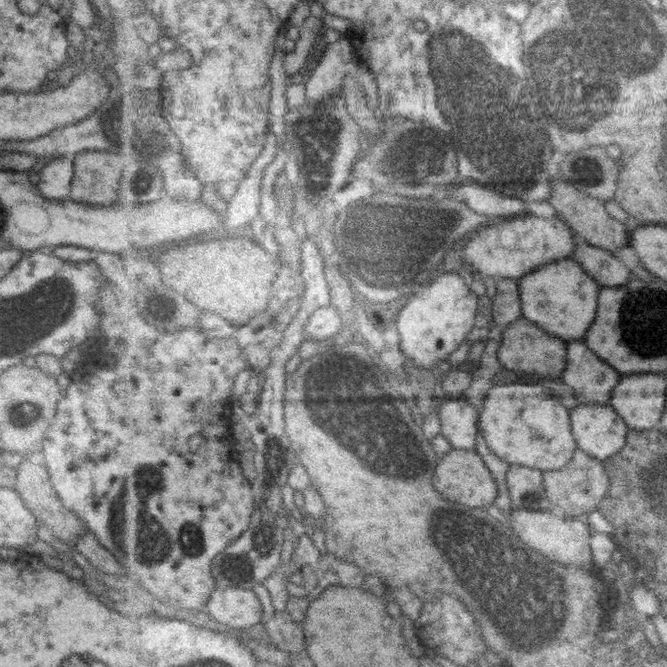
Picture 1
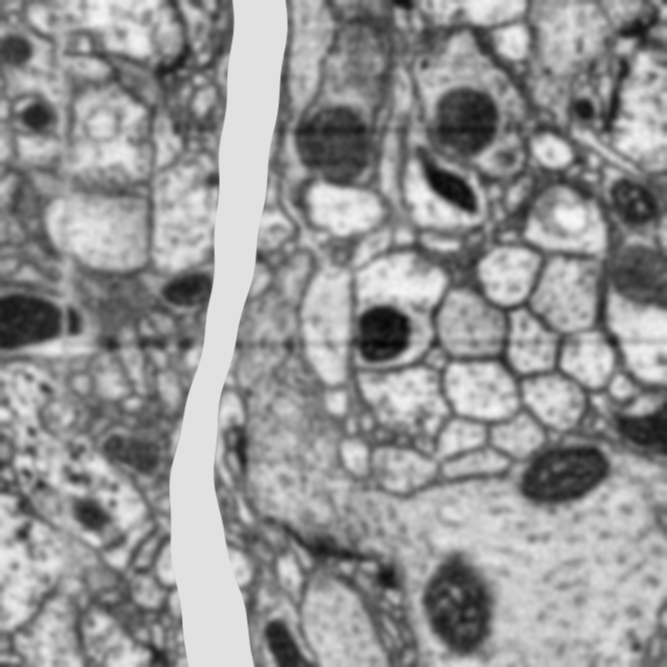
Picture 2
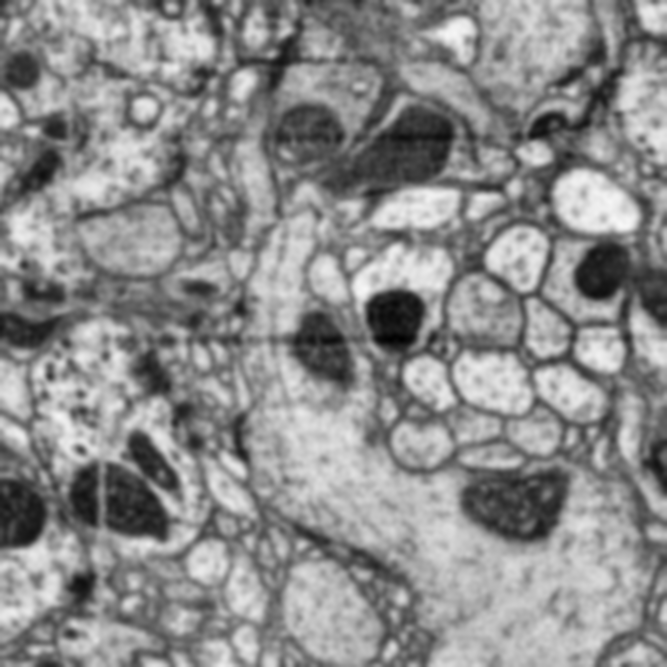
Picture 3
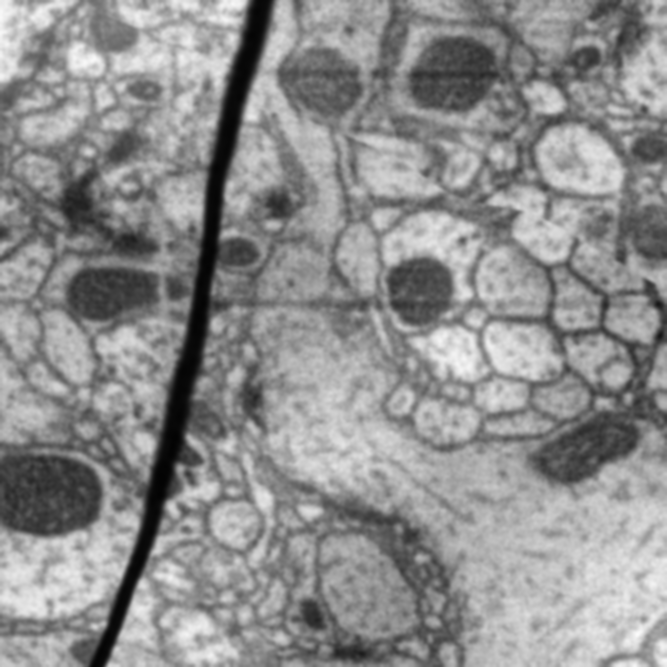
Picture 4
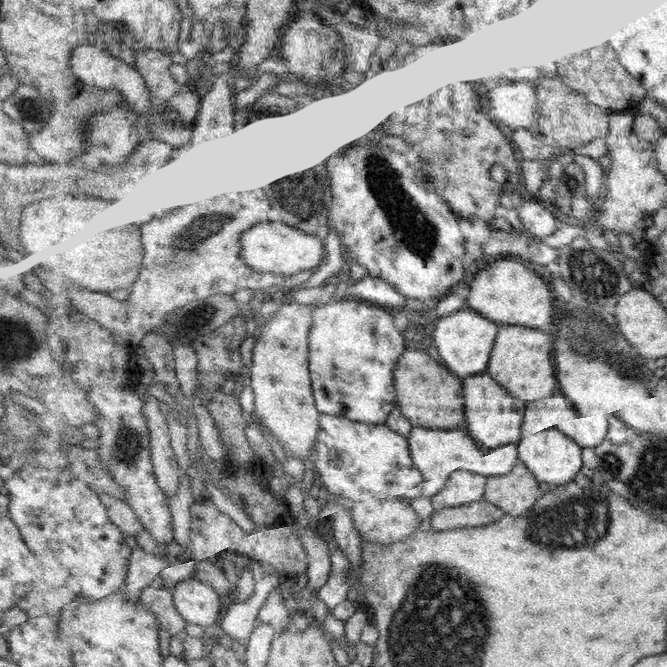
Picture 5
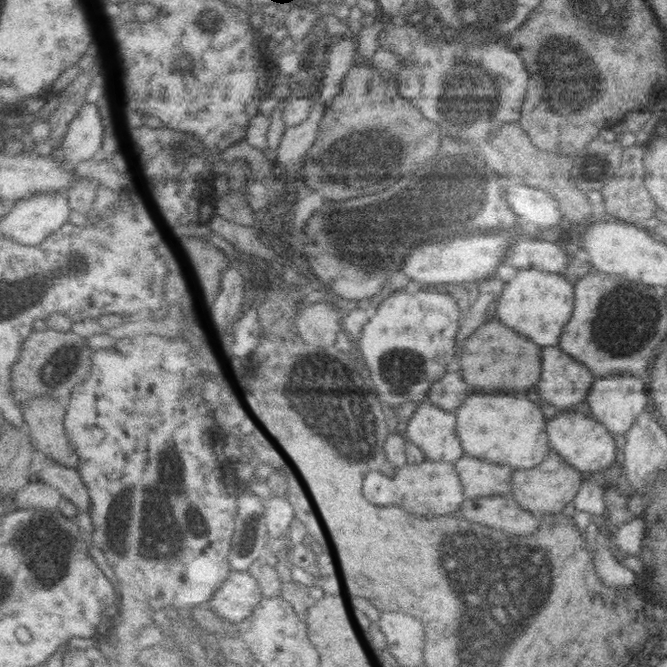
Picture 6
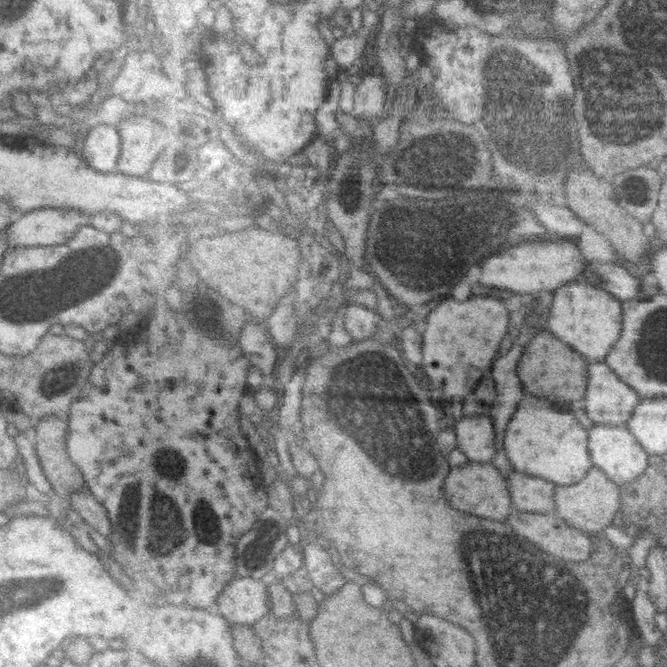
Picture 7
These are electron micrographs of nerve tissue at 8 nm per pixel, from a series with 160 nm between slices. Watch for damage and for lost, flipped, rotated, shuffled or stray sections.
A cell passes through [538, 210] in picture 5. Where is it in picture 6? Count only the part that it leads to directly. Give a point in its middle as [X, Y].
[539, 207]

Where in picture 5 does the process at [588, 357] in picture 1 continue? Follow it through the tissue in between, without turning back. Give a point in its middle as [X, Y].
[498, 421]

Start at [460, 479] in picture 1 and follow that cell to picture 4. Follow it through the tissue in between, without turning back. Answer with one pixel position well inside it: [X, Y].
[444, 423]

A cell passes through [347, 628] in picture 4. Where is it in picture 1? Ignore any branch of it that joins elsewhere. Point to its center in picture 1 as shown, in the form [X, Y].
[359, 650]

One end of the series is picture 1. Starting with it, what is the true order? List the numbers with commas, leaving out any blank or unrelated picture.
1, 7, 6, 3, 4, 2, 5

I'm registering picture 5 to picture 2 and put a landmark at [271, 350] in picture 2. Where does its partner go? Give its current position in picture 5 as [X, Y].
[227, 381]

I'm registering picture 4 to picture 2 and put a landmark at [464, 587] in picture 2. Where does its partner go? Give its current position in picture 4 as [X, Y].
[502, 548]

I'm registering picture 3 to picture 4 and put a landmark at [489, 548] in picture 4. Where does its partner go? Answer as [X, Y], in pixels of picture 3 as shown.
[452, 580]

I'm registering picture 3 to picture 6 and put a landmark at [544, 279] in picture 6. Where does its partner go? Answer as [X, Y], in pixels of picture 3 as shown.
[531, 227]

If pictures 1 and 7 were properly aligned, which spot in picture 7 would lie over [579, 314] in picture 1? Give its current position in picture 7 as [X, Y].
[609, 331]

